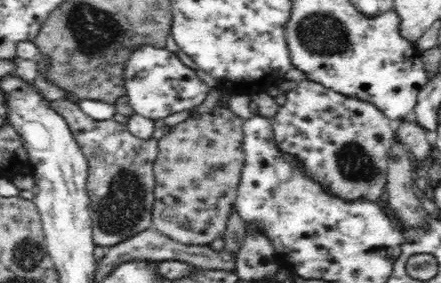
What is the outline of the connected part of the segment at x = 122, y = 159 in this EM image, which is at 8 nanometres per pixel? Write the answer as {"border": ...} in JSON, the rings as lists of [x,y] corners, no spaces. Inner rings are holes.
{"border":[[[69,99],[49,101],[48,105],[57,111],[68,124],[74,139],[79,143],[87,158],[88,178],[87,195],[92,208],[92,235],[97,246],[110,247],[123,242],[145,230],[152,229],[152,208],[155,201],[155,180],[153,166],[158,155],[158,140],[137,138],[127,130],[126,125],[109,120],[93,120],[79,108],[77,102]]]}

